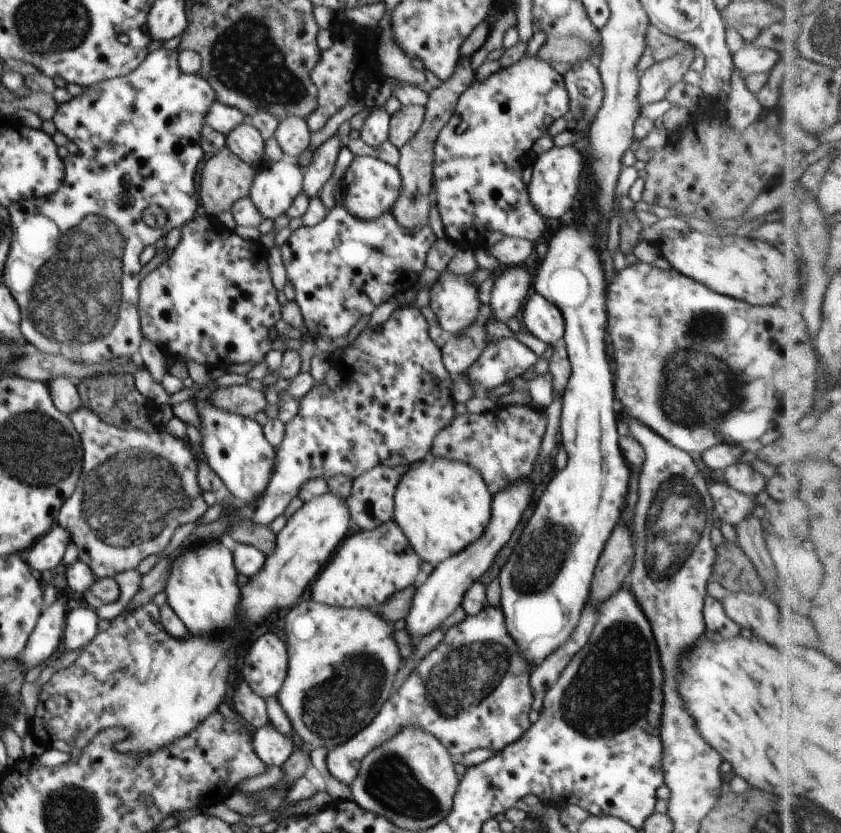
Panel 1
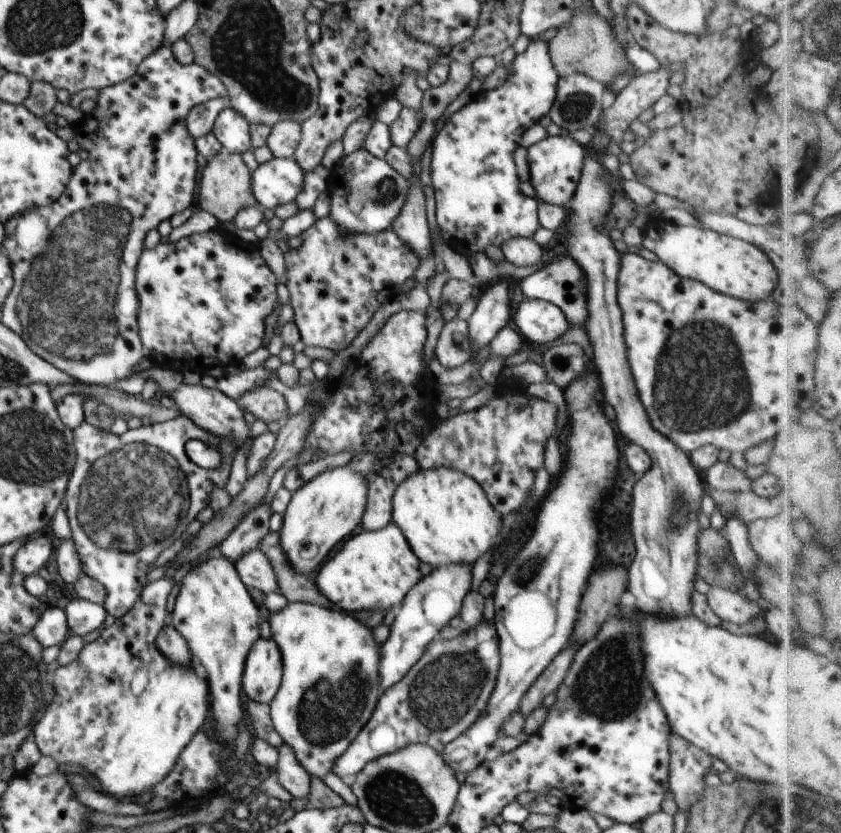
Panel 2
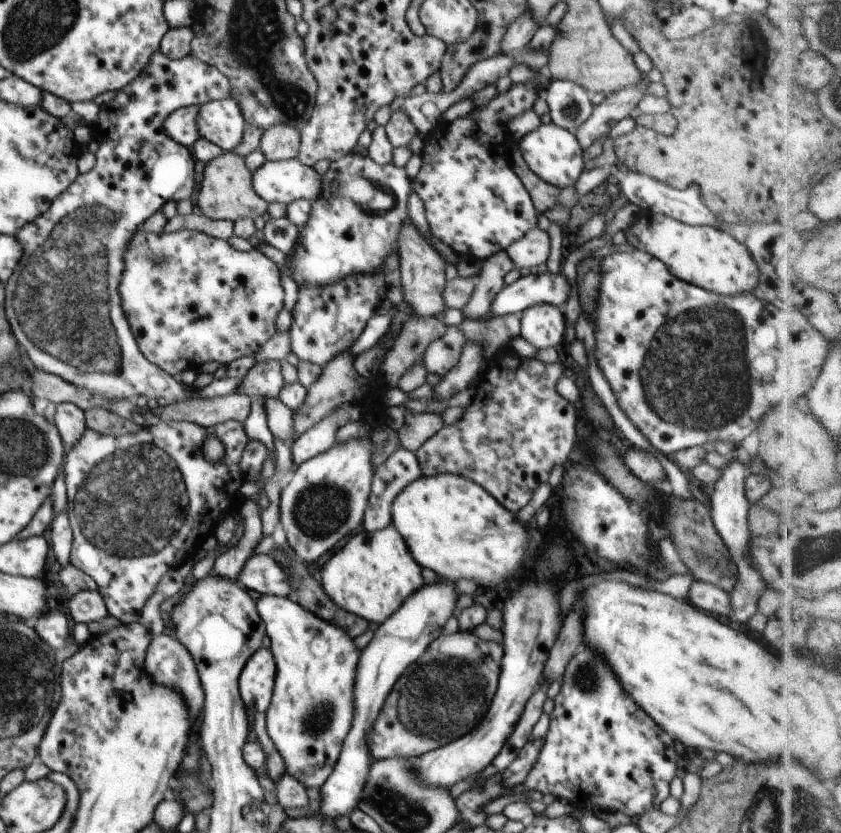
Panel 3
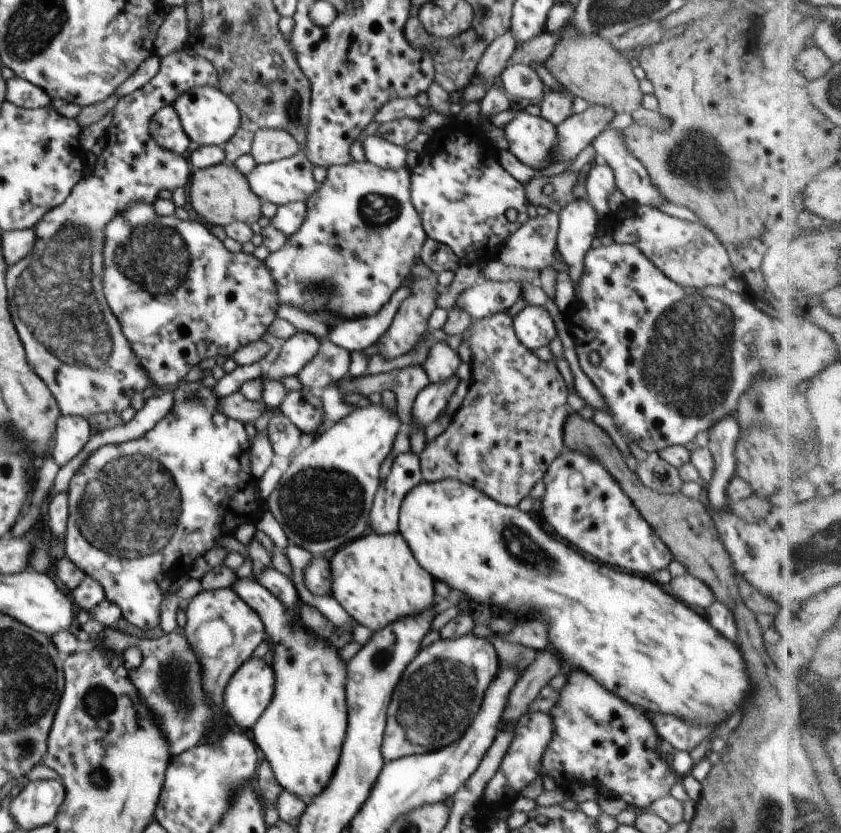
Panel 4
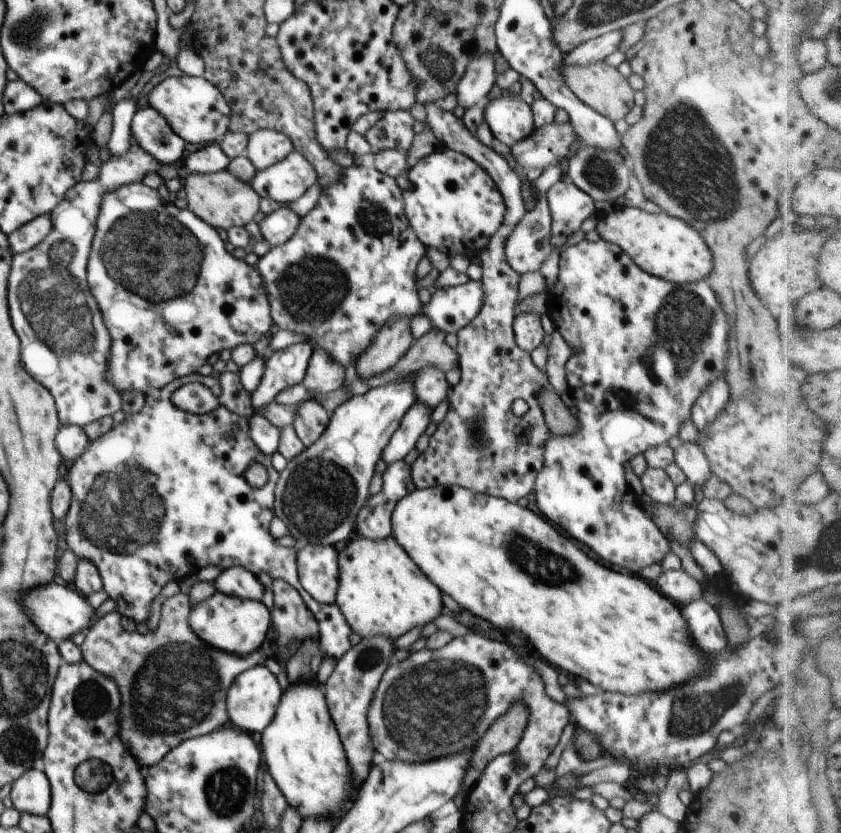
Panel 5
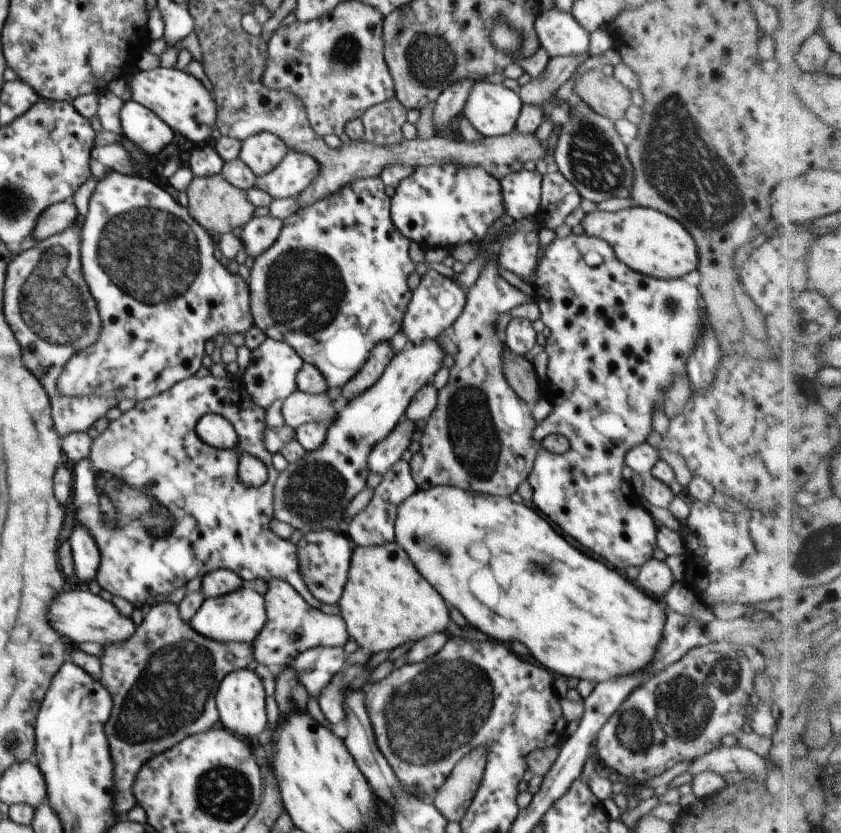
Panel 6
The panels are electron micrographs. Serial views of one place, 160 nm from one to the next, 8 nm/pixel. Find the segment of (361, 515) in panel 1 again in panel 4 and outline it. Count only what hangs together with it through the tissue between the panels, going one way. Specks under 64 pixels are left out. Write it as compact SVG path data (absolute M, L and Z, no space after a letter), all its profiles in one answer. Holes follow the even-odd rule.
M408 451L407 453L400 453L396 456L390 474L388 474L386 479L381 480L380 486L378 486L378 490L373 498L373 503L369 512L369 527L372 532L381 535L399 532L401 502L410 490L422 482L426 482L426 480L421 471L419 455Z

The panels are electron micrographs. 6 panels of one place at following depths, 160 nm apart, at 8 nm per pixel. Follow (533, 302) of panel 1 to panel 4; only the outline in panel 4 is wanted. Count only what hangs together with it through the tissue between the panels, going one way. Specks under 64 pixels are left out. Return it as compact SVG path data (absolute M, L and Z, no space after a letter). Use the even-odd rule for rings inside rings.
M530 303L513 318L513 327L518 340L531 351L548 346L558 336L548 311Z

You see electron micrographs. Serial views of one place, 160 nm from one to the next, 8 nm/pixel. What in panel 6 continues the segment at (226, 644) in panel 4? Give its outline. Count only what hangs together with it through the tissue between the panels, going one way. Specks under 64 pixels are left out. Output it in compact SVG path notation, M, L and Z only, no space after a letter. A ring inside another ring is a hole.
M245 583L242 588L233 593L219 597L206 597L189 623L202 636L221 643L252 643L262 630L266 617L264 597L256 592L249 583Z

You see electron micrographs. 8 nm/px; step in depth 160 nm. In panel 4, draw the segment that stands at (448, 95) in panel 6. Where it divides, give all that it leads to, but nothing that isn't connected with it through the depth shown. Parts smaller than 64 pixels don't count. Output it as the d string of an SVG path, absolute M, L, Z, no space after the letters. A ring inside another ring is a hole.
M512 31L497 36L485 50L475 70L475 78L480 83L493 85L492 81L500 76L507 67L517 47L517 38Z

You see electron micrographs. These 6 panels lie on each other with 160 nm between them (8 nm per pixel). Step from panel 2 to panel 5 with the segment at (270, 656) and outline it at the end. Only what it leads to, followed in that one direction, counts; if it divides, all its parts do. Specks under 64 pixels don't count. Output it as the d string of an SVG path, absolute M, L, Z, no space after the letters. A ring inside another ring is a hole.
M256 666L242 671L230 685L225 698L229 725L257 738L270 724L282 695L283 690L276 675L267 667Z

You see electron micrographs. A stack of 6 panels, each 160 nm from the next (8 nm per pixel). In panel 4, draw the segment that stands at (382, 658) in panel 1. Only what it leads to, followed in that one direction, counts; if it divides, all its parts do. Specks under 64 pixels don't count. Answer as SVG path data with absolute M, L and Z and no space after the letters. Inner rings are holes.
M253 576L238 578L232 586L235 593L258 613L264 623L267 640L273 650L273 671L275 676L274 694L270 704L253 726L254 742L264 752L270 763L276 780L283 789L299 796L306 804L313 796L320 794L327 782L330 782L337 769L341 748L347 729L347 698L345 684L347 662L342 661L339 650L329 645L324 639L315 637L302 623L294 619L295 612L288 610L284 603L266 590Z

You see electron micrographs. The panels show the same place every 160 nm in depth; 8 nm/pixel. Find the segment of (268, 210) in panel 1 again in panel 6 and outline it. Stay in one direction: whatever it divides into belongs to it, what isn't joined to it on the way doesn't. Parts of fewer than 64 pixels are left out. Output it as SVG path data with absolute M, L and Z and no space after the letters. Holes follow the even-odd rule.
M289 149L276 168L257 177L255 186L273 199L296 199L319 172L319 160Z

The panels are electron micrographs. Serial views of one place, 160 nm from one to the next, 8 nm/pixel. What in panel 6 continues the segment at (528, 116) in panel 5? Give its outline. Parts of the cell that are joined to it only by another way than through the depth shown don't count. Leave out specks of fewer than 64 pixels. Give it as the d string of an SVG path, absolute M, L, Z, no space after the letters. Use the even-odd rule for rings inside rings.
M482 80L475 82L475 85L472 87L469 99L463 108L463 113L464 117L484 137L497 137L514 132L522 105L523 102L520 95L505 88L502 83L492 84Z

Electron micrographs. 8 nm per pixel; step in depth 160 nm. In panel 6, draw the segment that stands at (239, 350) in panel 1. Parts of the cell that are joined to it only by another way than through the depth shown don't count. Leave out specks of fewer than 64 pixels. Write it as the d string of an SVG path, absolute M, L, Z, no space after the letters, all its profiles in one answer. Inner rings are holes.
M116 171L107 172L103 179L97 182L96 188L89 199L88 212L81 227L81 269L87 282L89 291L92 293L97 304L98 314L101 316L102 338L92 346L74 354L64 365L63 371L58 377L57 387L60 394L67 397L77 397L85 394L95 394L101 397L121 401L124 398L132 398L141 401L162 394L172 388L181 380L196 376L198 368L202 368L204 358L204 346L206 340L212 340L214 336L232 336L232 334L245 334L254 326L254 317L251 313L251 298L249 286L240 275L233 274L228 267L223 266L214 257L216 244L210 237L211 234L190 216L189 210L182 207L168 192L164 191L154 182L138 175L123 175Z

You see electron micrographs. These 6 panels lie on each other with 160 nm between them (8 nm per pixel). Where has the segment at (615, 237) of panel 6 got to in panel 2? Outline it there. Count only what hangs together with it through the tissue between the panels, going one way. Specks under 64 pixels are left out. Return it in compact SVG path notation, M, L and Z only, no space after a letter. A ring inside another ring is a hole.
M655 216L649 218L643 229L644 248L654 252L678 276L701 282L716 292L756 302L770 299L778 284L776 267L754 243L710 229L678 225Z

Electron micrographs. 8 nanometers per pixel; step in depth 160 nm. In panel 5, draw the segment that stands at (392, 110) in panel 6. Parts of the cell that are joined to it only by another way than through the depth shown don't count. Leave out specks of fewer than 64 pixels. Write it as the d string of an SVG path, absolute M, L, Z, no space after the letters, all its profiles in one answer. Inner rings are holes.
M409 109L386 111L365 134L372 152L382 149L398 149L406 152L414 140L415 133L412 131L414 121Z

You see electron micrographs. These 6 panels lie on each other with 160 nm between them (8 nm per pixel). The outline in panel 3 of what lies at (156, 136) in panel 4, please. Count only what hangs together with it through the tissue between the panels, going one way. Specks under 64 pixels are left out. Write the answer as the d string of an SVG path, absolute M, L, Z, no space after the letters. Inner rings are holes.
M192 105L175 110L164 121L166 134L184 146L192 146L200 137L197 118L200 112L199 105Z

